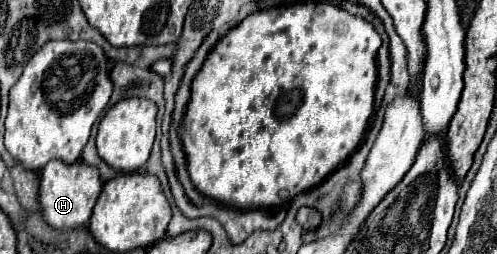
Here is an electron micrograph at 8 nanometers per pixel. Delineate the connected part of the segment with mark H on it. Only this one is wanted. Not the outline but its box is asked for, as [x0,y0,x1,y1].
[39,159,101,229]

